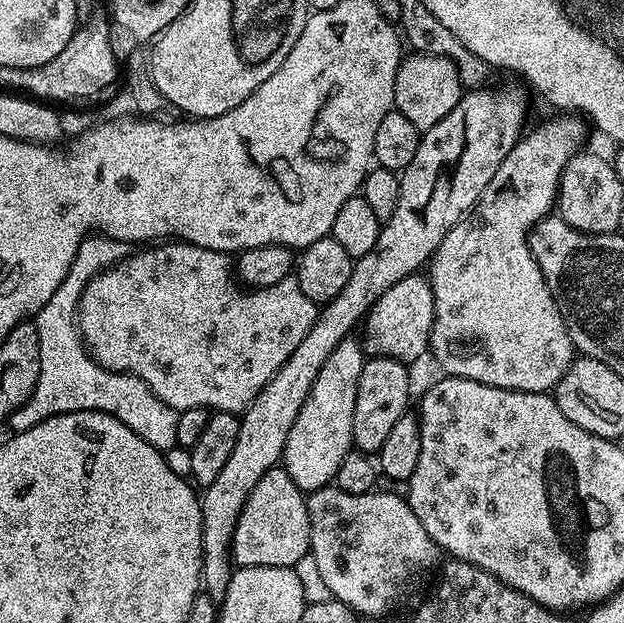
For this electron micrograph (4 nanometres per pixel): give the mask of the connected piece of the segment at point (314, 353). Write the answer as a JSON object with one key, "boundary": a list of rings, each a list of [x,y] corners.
{"boundary":[[[521,87],[466,90],[455,109],[451,109],[439,125],[431,125],[431,129],[422,134],[411,165],[399,175],[399,205],[395,205],[395,213],[382,222],[375,245],[354,262],[351,277],[347,277],[347,285],[343,285],[339,297],[318,310],[317,320],[307,329],[307,337],[299,341],[295,353],[283,361],[275,377],[271,377],[271,381],[259,389],[251,405],[240,412],[235,447],[223,469],[216,474],[215,481],[205,485],[199,495],[201,587],[210,599],[221,601],[227,593],[235,570],[233,534],[239,513],[247,497],[251,497],[251,489],[259,485],[263,473],[282,462],[287,433],[291,433],[291,425],[295,425],[295,417],[299,417],[299,409],[303,409],[303,401],[307,401],[307,393],[311,393],[311,385],[315,385],[323,361],[331,357],[339,341],[354,334],[353,326],[364,320],[375,301],[379,301],[391,285],[399,285],[403,277],[418,274],[428,264],[443,237],[447,237],[449,230],[471,210],[475,201],[479,201],[483,189],[487,189],[491,177],[495,177],[495,169],[503,165],[503,157],[511,153],[526,130],[525,114],[529,111],[529,103],[525,100],[526,88]]]}

